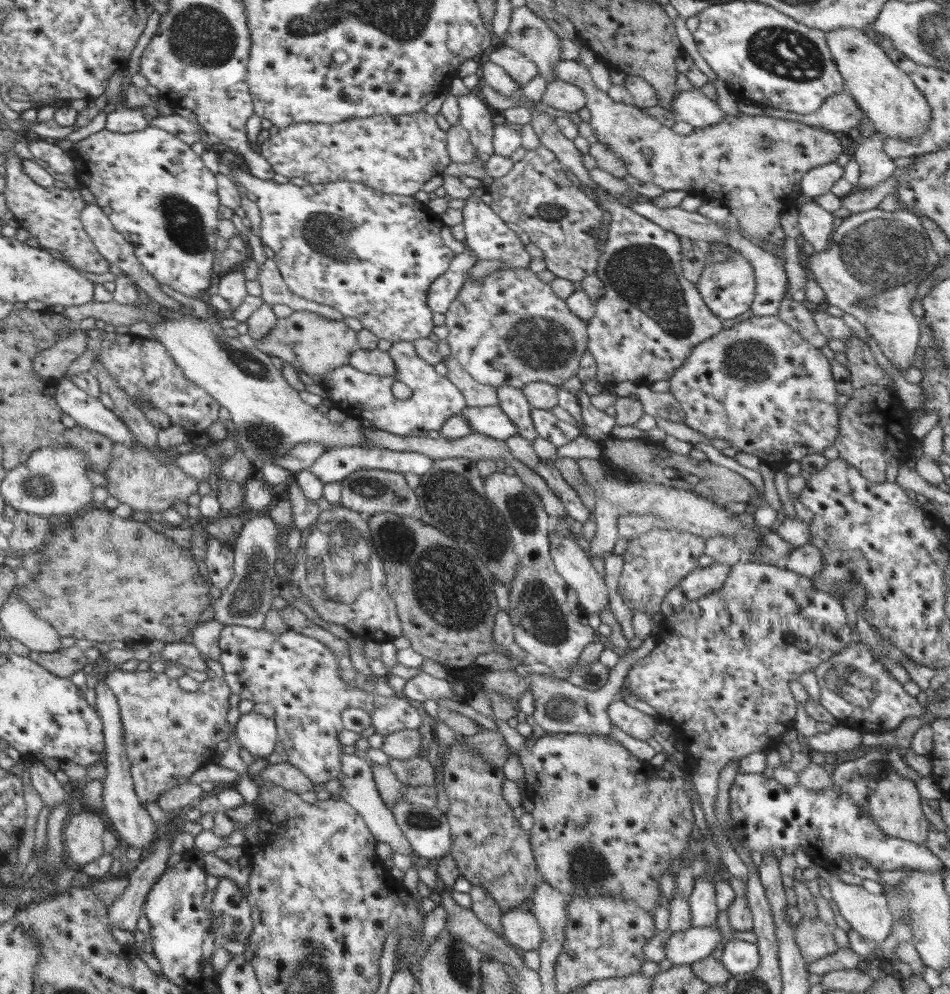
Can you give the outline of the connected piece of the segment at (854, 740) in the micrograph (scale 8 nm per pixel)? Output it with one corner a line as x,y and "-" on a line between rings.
845,725
834,726
831,732
820,733
808,738
811,750
835,752
842,755
847,750
852,750
862,743
862,736
855,729
847,728

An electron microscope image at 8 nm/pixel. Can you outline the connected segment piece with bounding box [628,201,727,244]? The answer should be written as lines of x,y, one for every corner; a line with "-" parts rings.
650,201
633,202
628,207
639,216
645,217
662,229
674,232
679,238
692,242
715,242
720,240
727,243
722,230
711,221
708,221
698,212
687,212
682,208
658,208

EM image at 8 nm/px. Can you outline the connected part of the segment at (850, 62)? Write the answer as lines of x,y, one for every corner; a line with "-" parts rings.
854,27
827,31
827,44
845,87
878,134
883,138
912,140
926,131
926,125
930,123
930,106
926,98
914,86
912,79
890,60
882,47
874,43
865,31

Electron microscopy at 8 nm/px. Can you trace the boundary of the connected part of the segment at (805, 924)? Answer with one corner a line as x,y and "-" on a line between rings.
802,918
800,924
792,924
792,927
795,928
795,940
806,964
834,954
839,949
830,926
820,918

